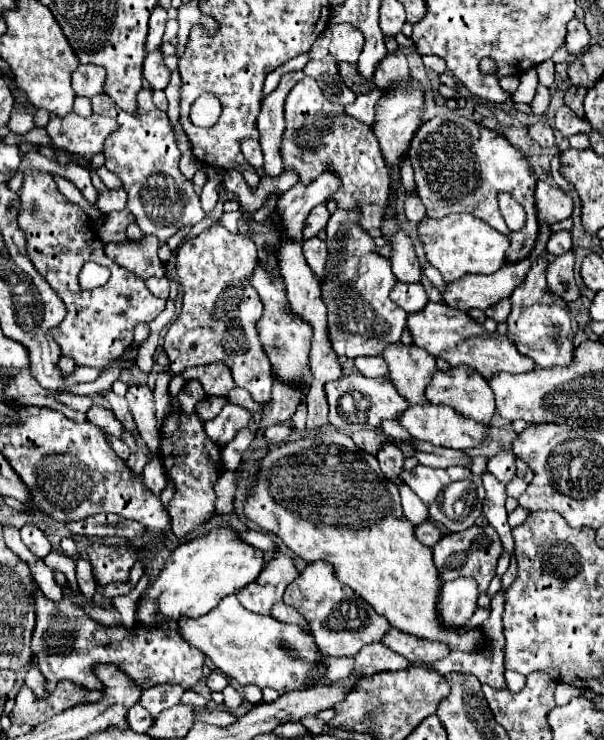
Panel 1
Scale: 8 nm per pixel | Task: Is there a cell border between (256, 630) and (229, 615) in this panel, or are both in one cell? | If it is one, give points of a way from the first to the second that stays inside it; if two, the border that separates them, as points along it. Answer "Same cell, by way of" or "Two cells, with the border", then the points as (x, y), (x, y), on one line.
Same cell, by way of (243, 619)

